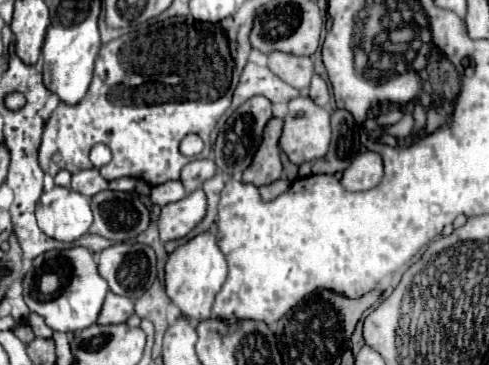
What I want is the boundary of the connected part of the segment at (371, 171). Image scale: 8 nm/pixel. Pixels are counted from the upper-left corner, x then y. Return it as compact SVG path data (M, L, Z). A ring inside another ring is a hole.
M377 152L359 154L351 166L343 172L341 184L349 192L361 192L375 188L383 178L383 160Z

